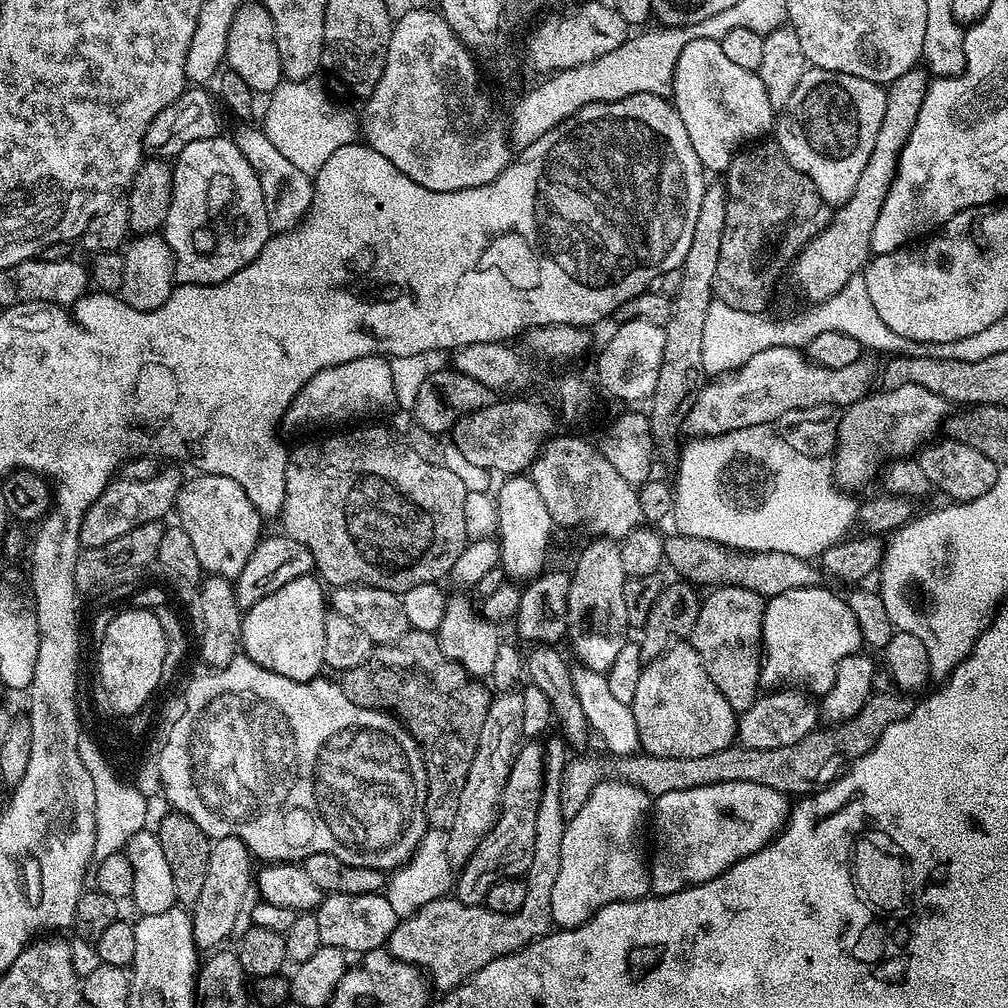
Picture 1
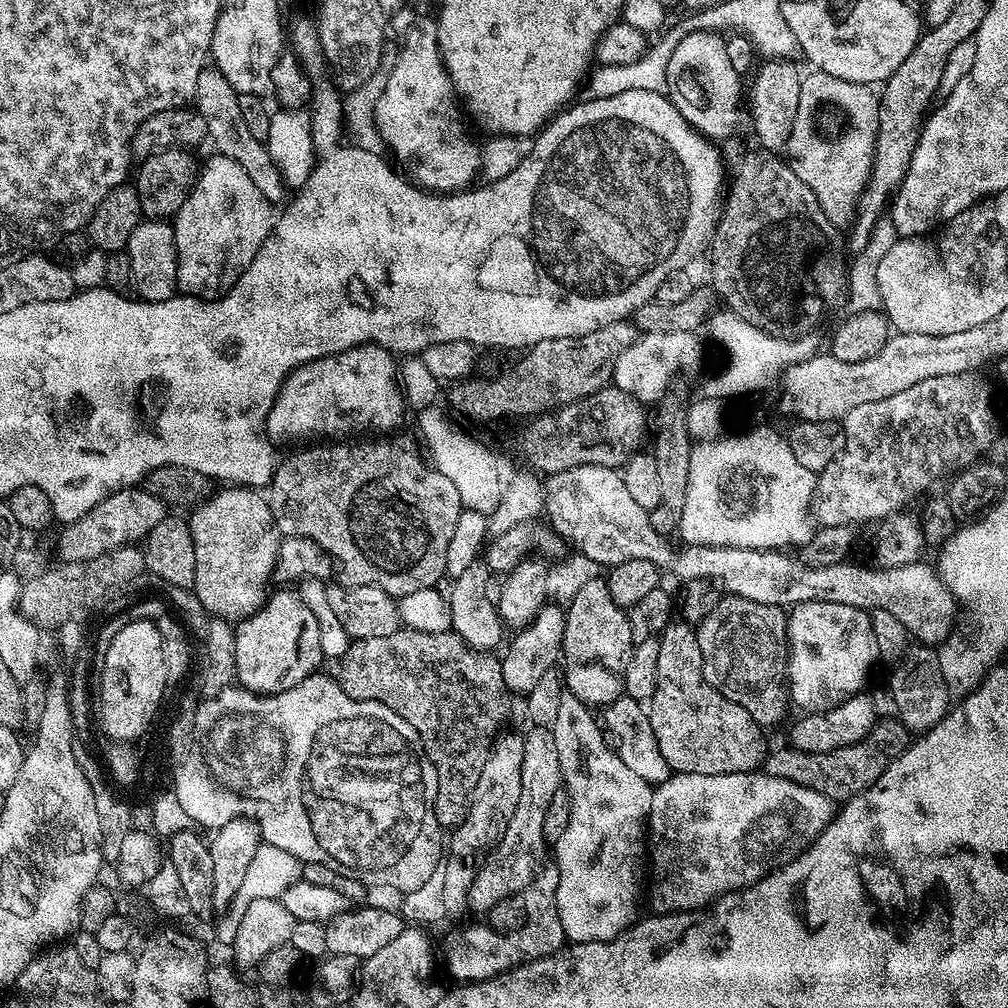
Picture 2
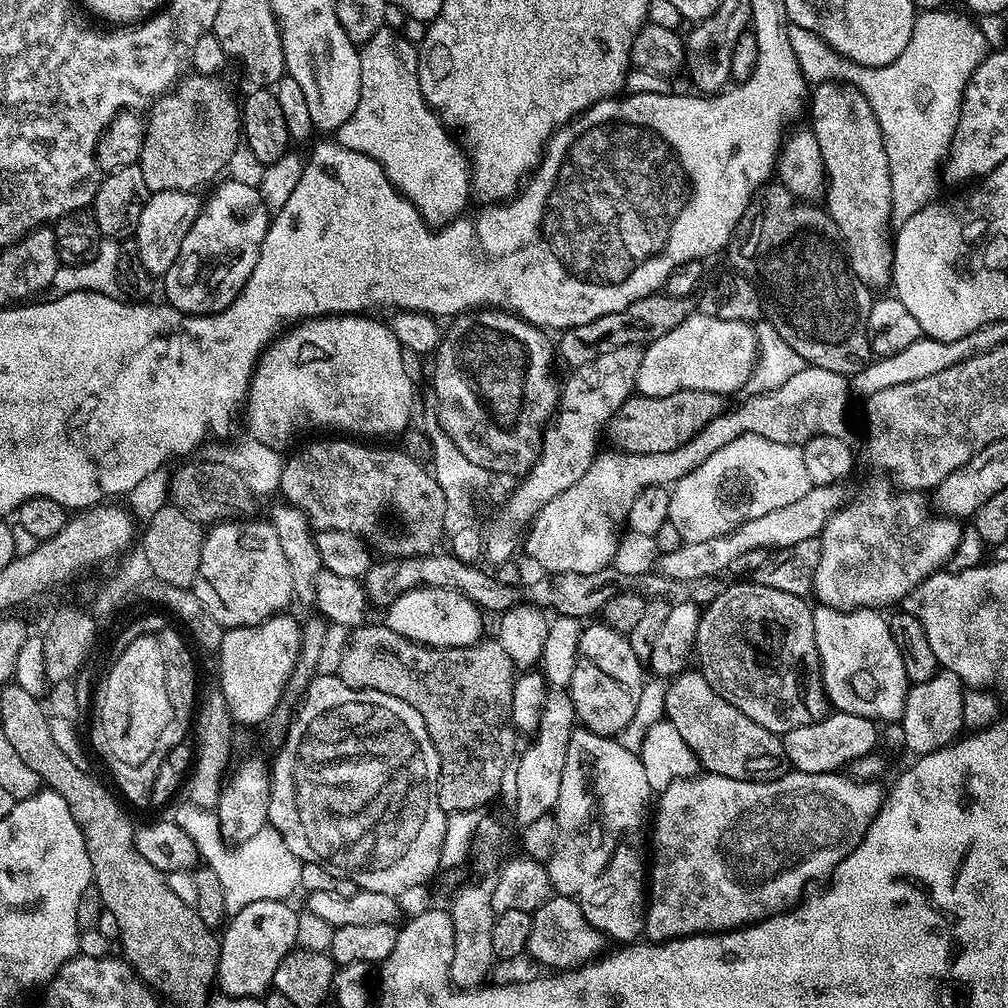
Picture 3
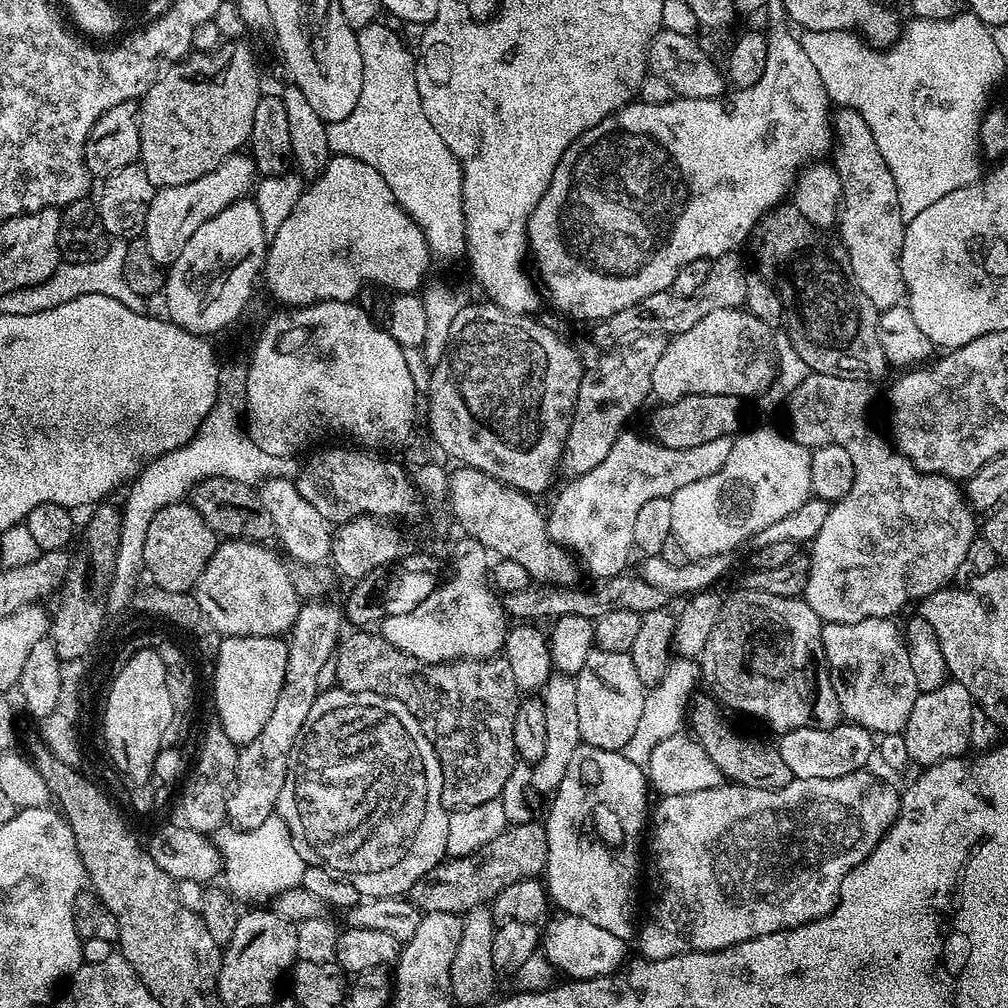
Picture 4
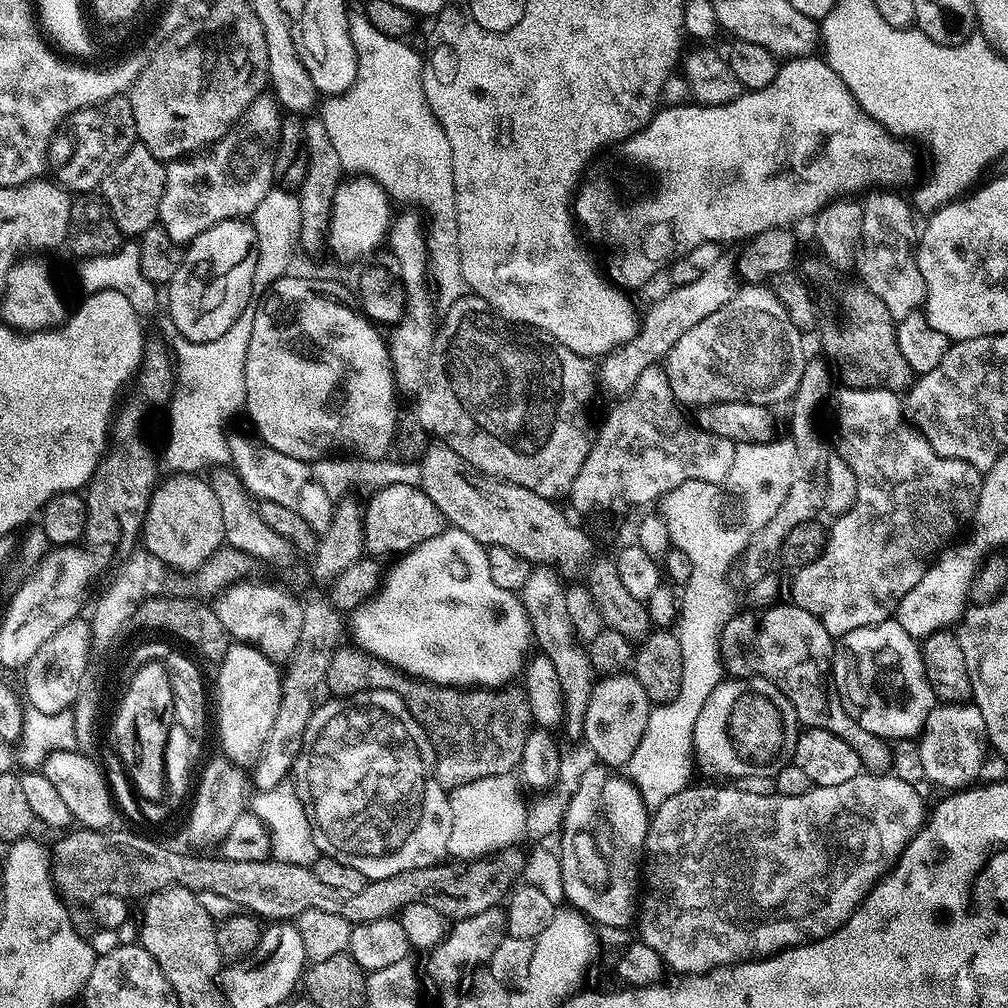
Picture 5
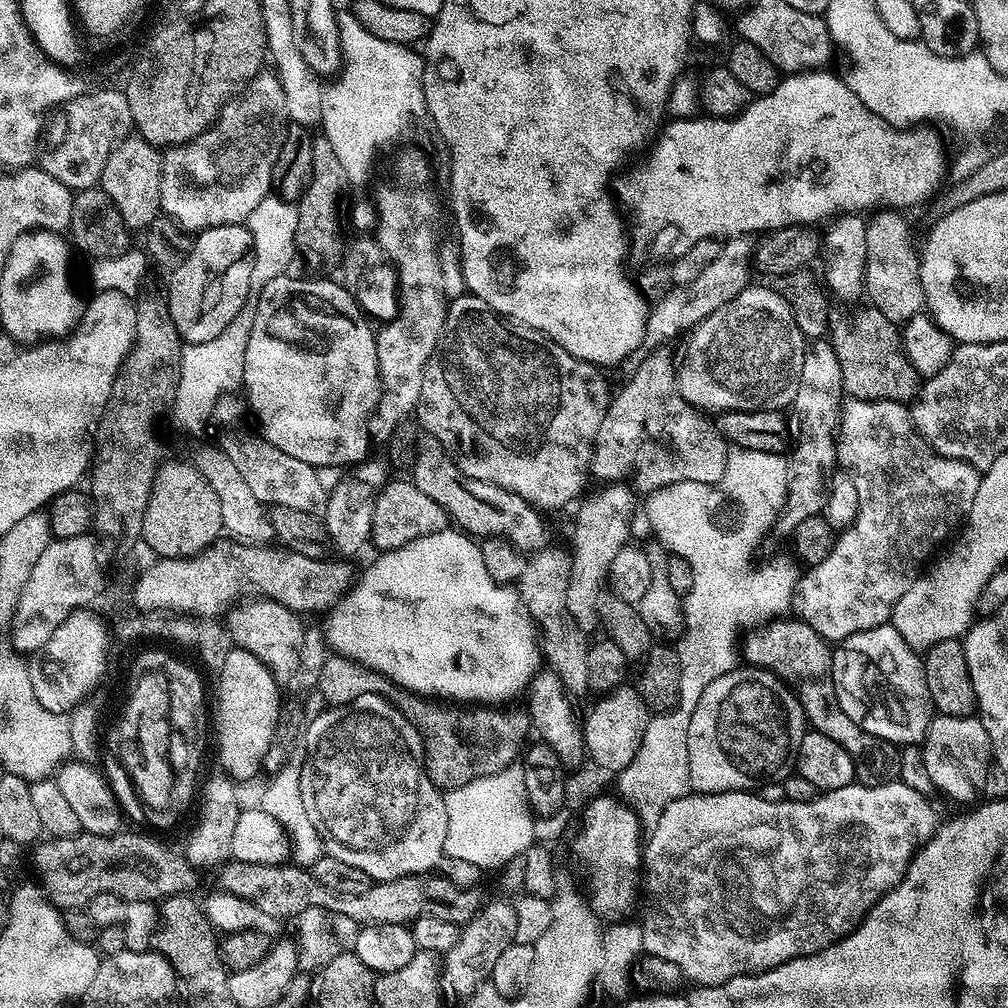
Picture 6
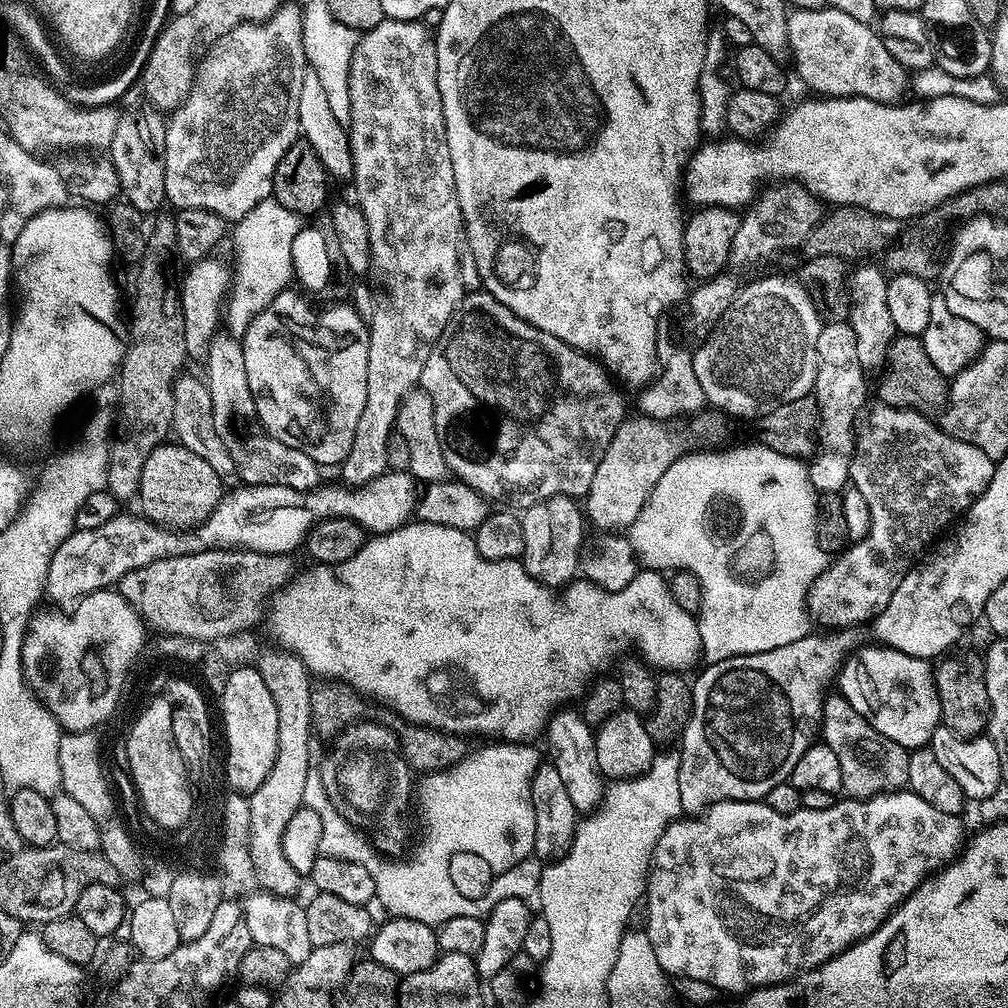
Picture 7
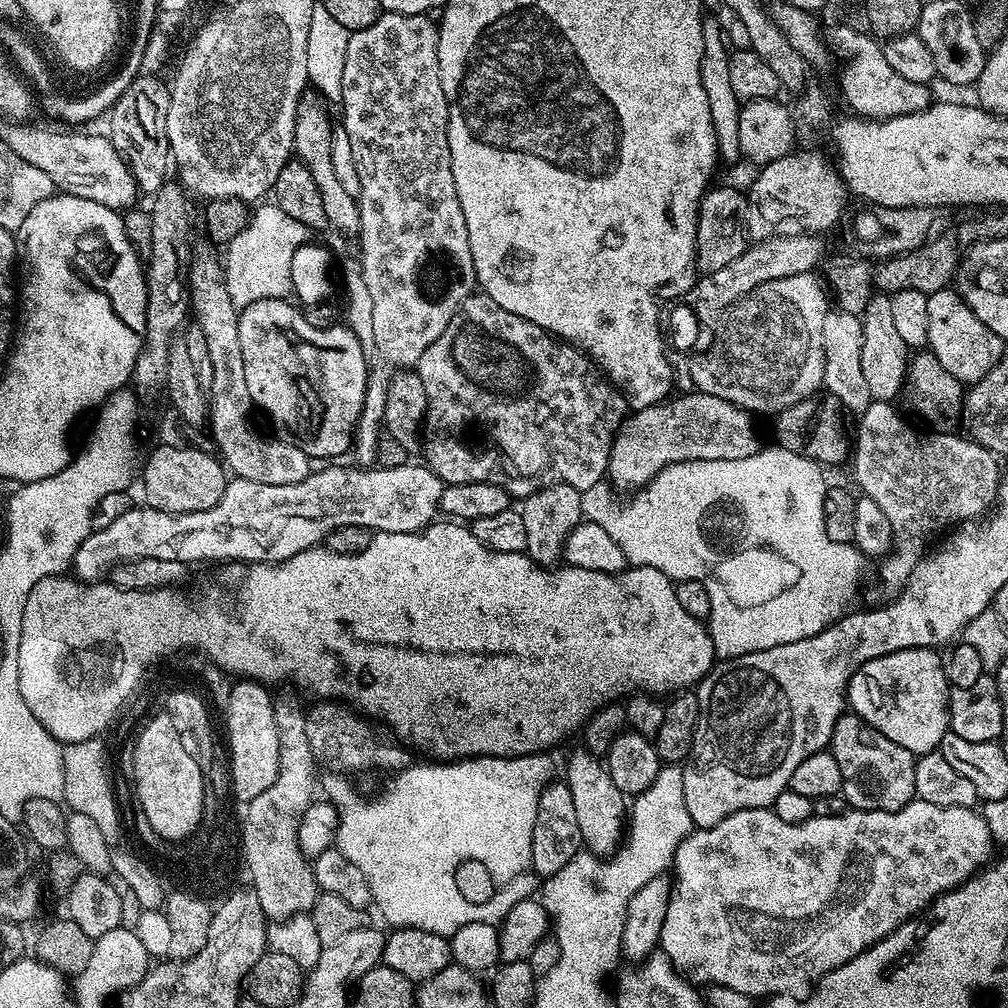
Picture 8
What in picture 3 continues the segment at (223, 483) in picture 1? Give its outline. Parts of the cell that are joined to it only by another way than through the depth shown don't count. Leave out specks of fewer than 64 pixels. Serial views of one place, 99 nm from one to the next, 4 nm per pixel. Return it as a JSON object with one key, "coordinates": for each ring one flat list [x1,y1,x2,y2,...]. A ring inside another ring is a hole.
{"coordinates":[[233,518,216,522,204,534,202,542,202,558,198,562,198,574,191,590,201,602,202,610,222,628,254,627,255,624,266,622,274,615,283,613,294,597,291,586,290,563,282,552,281,543,275,526,267,519]]}

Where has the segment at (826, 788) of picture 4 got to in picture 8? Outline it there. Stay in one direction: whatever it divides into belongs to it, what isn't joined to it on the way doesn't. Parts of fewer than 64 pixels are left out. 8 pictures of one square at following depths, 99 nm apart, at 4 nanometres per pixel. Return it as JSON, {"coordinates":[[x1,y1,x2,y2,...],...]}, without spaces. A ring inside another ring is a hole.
{"coordinates":[[919,798,911,800,896,812,858,812,849,810,838,816,818,816,813,814,802,824,782,822,772,808,751,808,738,810,729,816,721,816,709,828,697,827,688,833,688,837,680,843,674,857,676,880,671,881,670,895,666,918,660,931,659,951,664,952,672,960,672,966,680,975,693,985,730,986,730,990,738,990,741,994,753,998,771,998,774,996,803,997,812,991,816,981,826,974,838,970,846,962,858,958,870,946,874,946,882,938,886,938,898,926,909,923,921,915,924,909,939,896,952,892,965,884,971,876,975,876,993,859,994,841,990,828,979,811,958,806,934,806]]}

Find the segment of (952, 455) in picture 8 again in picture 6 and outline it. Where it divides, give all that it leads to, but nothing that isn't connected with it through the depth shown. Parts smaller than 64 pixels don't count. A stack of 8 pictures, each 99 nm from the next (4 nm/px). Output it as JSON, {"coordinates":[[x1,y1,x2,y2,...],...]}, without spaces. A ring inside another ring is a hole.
{"coordinates":[[851,398,845,399,842,405,840,426,838,429,838,460,839,463,856,478,858,500,860,502,858,518,855,524,851,524,851,526,843,529,843,531,837,535,834,550,830,550,830,558,822,558,820,564,811,565,811,567,807,569,808,573,806,573,805,576,803,573,803,575,797,579,796,590,792,593,792,607,795,615,799,617,799,619,805,620,823,640,829,642,845,640,854,634,858,634,862,630,874,630,878,626,882,626,891,621,892,611,898,602,898,598,902,598,902,594,906,594,906,590,910,590,910,586,916,581,918,573,925,567,924,559,926,559,927,556,959,526,959,524,961,527,961,525,965,523,970,506,974,502,974,494,978,494,978,486,980,485,981,477,981,473,979,471,976,472,977,465,975,463,961,460,955,456,944,456,943,453,936,452,935,449,928,444,928,441,921,436,917,428,912,425,912,414,909,405,907,403,890,400,862,401]]}

